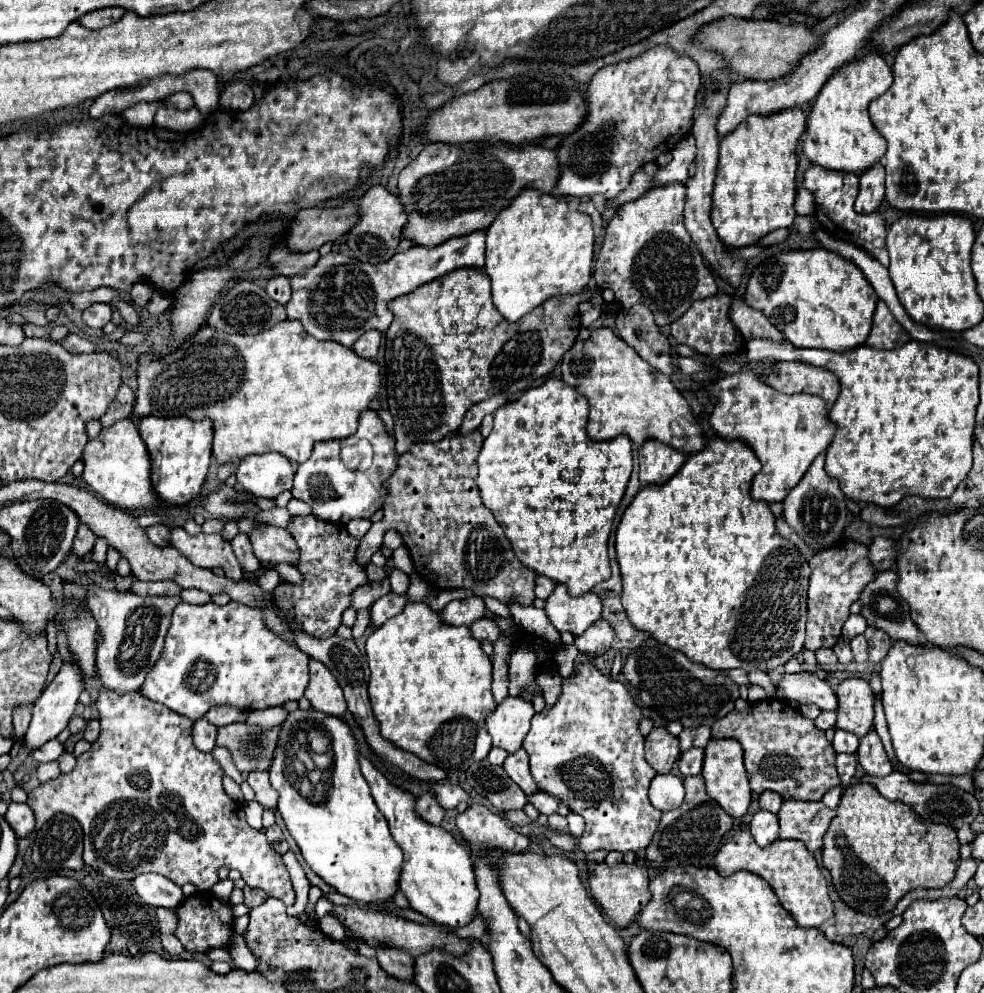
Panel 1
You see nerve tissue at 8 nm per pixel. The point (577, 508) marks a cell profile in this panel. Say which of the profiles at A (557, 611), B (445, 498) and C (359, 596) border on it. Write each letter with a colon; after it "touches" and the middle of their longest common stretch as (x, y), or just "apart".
A: touches (569, 592)
B: touches (494, 517)
C: apart

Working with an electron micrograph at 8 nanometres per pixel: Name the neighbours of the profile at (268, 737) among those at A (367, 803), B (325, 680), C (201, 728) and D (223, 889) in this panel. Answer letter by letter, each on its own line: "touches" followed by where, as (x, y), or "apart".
A: touches (275, 747)
B: apart
C: touches (216, 736)
D: apart

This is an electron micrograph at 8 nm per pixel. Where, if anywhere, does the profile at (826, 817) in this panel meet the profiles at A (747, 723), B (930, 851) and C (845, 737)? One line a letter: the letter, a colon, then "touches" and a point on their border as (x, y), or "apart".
A: touches (803, 800)
B: touches (827, 828)
C: apart

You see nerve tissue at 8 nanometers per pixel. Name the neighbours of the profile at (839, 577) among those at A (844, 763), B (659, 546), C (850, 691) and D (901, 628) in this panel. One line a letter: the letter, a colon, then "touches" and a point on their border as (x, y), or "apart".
A: apart
B: touches (807, 600)
C: apart
D: touches (866, 586)

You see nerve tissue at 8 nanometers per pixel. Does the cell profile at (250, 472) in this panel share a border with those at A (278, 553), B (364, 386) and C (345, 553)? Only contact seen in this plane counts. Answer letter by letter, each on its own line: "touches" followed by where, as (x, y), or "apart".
A: apart
B: touches (270, 452)
C: apart

